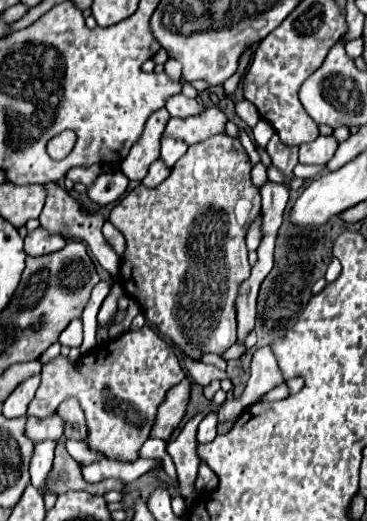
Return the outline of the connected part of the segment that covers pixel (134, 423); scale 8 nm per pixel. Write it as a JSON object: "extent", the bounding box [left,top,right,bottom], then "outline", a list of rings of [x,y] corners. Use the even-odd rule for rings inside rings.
{"extent":[28,325,186,461],"outline":[[[152,325],[126,331],[118,343],[104,341],[76,361],[70,361],[66,355],[48,361],[42,367],[42,383],[28,405],[28,415],[52,417],[64,399],[74,397],[80,401],[88,421],[88,445],[100,449],[108,459],[134,461],[138,459],[138,449],[150,435],[158,403],[162,403],[166,391],[180,383],[186,373],[174,349]]]}

